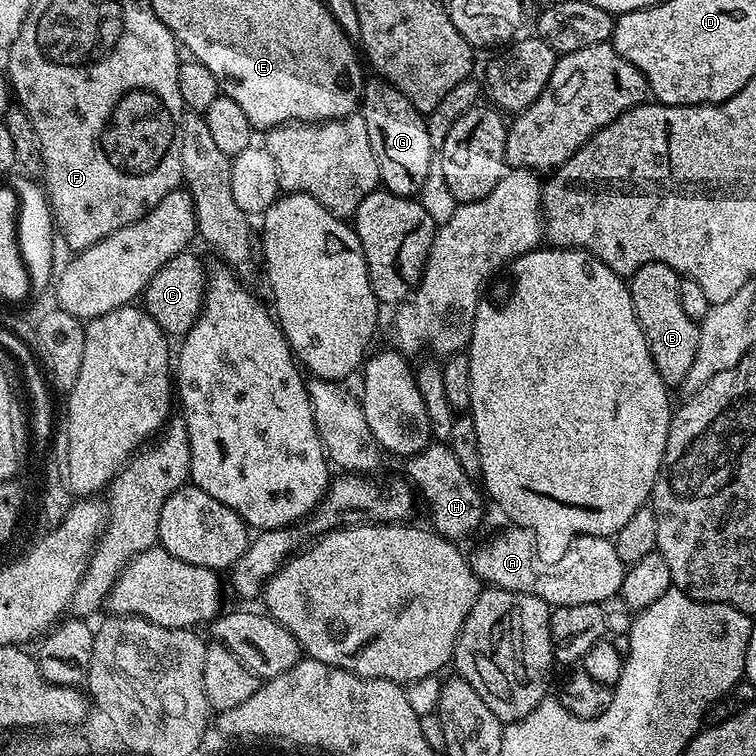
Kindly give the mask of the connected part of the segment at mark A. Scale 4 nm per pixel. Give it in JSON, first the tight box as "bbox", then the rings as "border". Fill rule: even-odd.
{"bbox":[470,526,626,608],"border":[[[507,526],[501,532],[493,534],[489,540],[484,540],[473,552],[470,552],[470,563],[474,574],[485,585],[511,592],[530,594],[534,598],[542,598],[552,608],[562,606],[586,606],[587,604],[607,605],[611,596],[615,597],[620,591],[626,566],[618,556],[615,543],[606,536],[575,536],[572,548],[558,562],[542,562],[538,558],[536,537],[526,528]]]}

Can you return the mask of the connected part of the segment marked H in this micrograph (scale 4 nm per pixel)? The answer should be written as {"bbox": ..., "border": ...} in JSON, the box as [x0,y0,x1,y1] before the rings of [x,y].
{"bbox":[406,442,485,542],"border":[[[433,442],[416,456],[411,457],[407,464],[406,474],[409,481],[419,495],[421,492],[428,504],[433,531],[456,542],[459,541],[458,538],[470,535],[481,524],[485,500],[483,491],[477,486],[473,477],[462,469],[461,463],[449,445]]]}

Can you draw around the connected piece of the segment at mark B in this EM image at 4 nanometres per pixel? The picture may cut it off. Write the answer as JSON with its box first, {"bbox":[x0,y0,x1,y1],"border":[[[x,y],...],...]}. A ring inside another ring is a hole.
{"bbox":[627,262,700,386],"border":[[[646,262],[646,266],[639,268],[627,281],[630,298],[634,302],[634,314],[642,326],[644,336],[648,339],[648,349],[654,358],[654,366],[658,370],[662,382],[669,386],[679,386],[686,378],[686,374],[690,374],[694,354],[698,354],[698,338],[700,337],[699,323],[694,316],[692,320],[691,314],[684,309],[684,300],[680,297],[680,283],[682,283],[680,273],[662,262]]]}

